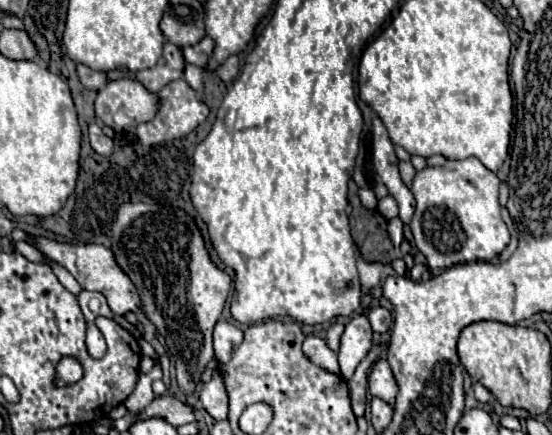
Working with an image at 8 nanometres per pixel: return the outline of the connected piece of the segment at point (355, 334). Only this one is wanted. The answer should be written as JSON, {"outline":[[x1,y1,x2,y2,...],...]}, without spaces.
{"outline":[[358,315,346,325,346,331,342,335,342,345,338,351,340,371,342,371,344,379,350,379,354,375,354,369,366,357,370,347,372,347,370,321,368,321,368,317]]}

